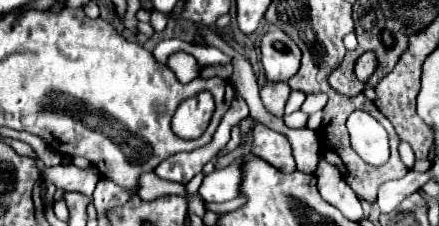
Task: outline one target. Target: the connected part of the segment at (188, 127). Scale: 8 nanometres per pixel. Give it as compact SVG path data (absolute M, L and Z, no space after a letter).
M199 92L179 104L171 118L171 130L181 140L195 140L199 138L215 112L215 100L211 92Z

